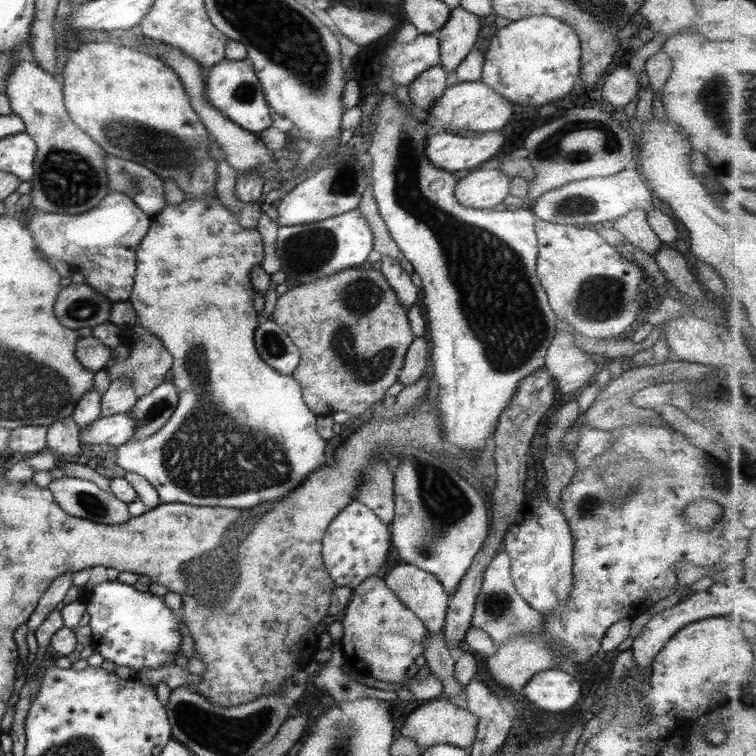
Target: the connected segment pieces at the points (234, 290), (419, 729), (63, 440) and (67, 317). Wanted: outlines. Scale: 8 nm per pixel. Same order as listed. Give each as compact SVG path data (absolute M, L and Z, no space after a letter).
M216 197L191 198L177 205L166 205L158 214L151 215L150 228L137 248L136 277L129 301L137 314L136 322L155 334L162 341L164 348L173 356L172 382L178 389L179 401L170 420L158 429L158 432L147 436L144 440L130 440L120 445L115 463L125 471L138 474L150 482L158 492L162 504L180 503L196 507L228 506L234 510L246 510L252 506L256 507L256 504L282 500L286 494L294 492L294 488L304 484L306 477L310 476L314 470L327 464L324 453L326 439L318 434L318 415L306 406L302 387L292 375L283 375L266 364L255 349L255 332L260 325L261 318L254 306L256 292L250 280L250 273L252 273L252 268L264 263L264 249L262 235L257 229L247 229L239 225L239 216L236 213L232 214L231 210Z
M441 697L420 705L415 711L412 711L406 717L400 737L414 739L422 749L438 744L449 744L464 749L466 746L474 744L478 723L479 718L473 712Z
M72 415L57 420L49 426L47 446L52 448L52 452L58 452L59 460L63 460L64 456L82 453L84 444L81 442L81 428Z
M84 281L82 284L70 283L62 288L53 311L62 326L79 330L108 322L112 305L110 299Z

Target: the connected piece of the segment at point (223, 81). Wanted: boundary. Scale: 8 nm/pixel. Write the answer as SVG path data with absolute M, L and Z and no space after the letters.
M224 59L212 68L204 69L205 97L226 118L250 133L261 133L273 126L271 110L254 70L247 61Z

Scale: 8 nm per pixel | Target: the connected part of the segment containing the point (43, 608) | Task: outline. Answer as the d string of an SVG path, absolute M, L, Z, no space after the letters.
M72 571L65 572L64 574L57 576L49 584L49 587L45 590L42 598L40 598L37 608L34 610L34 613L30 616L30 619L26 624L29 630L35 631L38 629L38 626L43 624L52 612L56 611L56 606L64 600L68 588L73 585L72 573Z

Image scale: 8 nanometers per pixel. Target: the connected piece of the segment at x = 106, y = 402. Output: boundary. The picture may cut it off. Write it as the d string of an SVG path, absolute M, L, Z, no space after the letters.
M127 376L112 380L101 396L101 416L128 413L138 399L132 381Z

